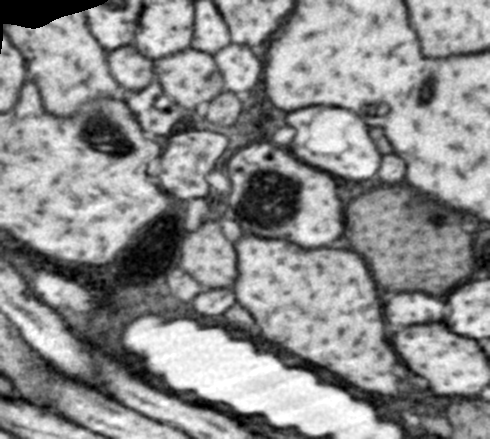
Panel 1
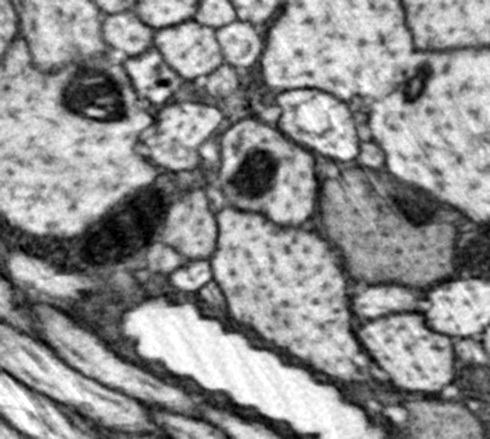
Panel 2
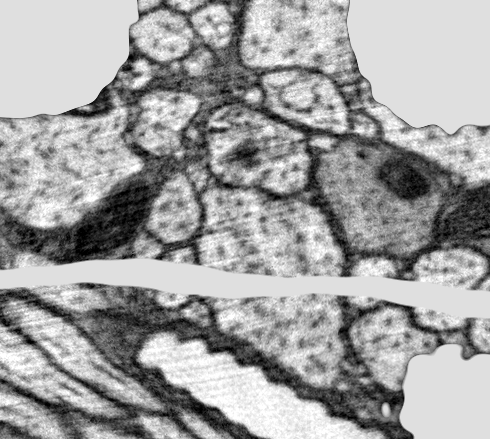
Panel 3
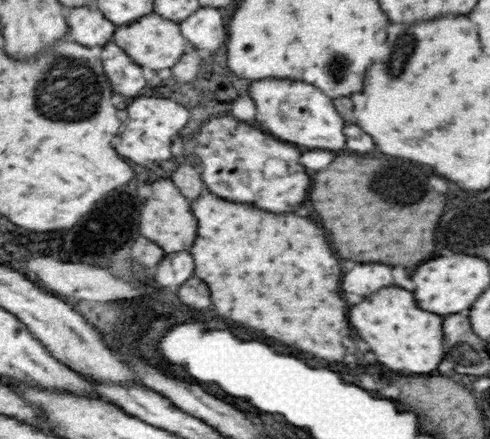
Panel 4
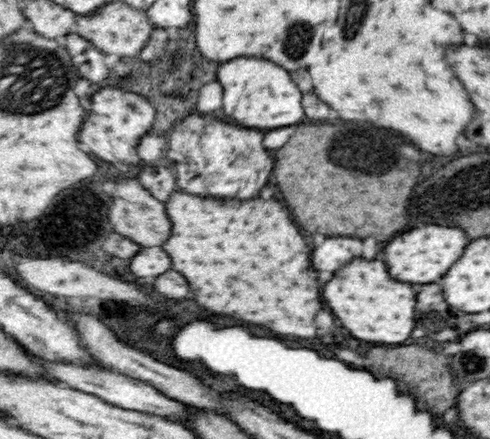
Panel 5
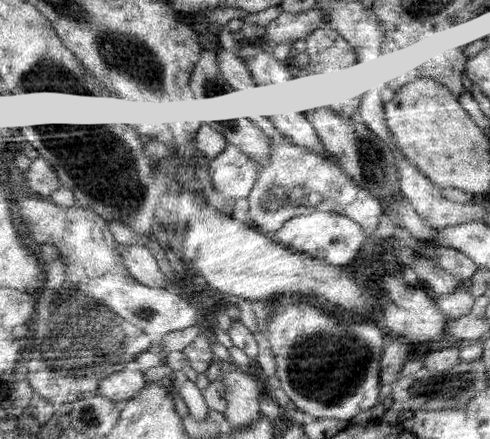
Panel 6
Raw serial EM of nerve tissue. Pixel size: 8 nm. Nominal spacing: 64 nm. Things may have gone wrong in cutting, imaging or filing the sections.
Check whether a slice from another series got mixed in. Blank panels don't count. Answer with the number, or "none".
6

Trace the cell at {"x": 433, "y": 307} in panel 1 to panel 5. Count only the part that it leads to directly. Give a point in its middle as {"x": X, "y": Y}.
{"x": 334, "y": 253}

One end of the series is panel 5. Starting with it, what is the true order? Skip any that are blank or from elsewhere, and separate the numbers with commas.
5, 4, 3, 2, 1

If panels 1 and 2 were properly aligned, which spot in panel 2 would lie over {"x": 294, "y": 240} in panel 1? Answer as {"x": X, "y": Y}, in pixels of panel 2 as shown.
{"x": 271, "y": 219}

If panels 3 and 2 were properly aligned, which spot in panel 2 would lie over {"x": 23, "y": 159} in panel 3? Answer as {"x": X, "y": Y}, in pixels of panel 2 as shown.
{"x": 16, "y": 158}

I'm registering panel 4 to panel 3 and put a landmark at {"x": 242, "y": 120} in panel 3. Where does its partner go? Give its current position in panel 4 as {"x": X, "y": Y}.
{"x": 236, "y": 136}

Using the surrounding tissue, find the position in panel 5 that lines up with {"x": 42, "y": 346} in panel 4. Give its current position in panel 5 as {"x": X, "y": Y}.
{"x": 22, "y": 345}

